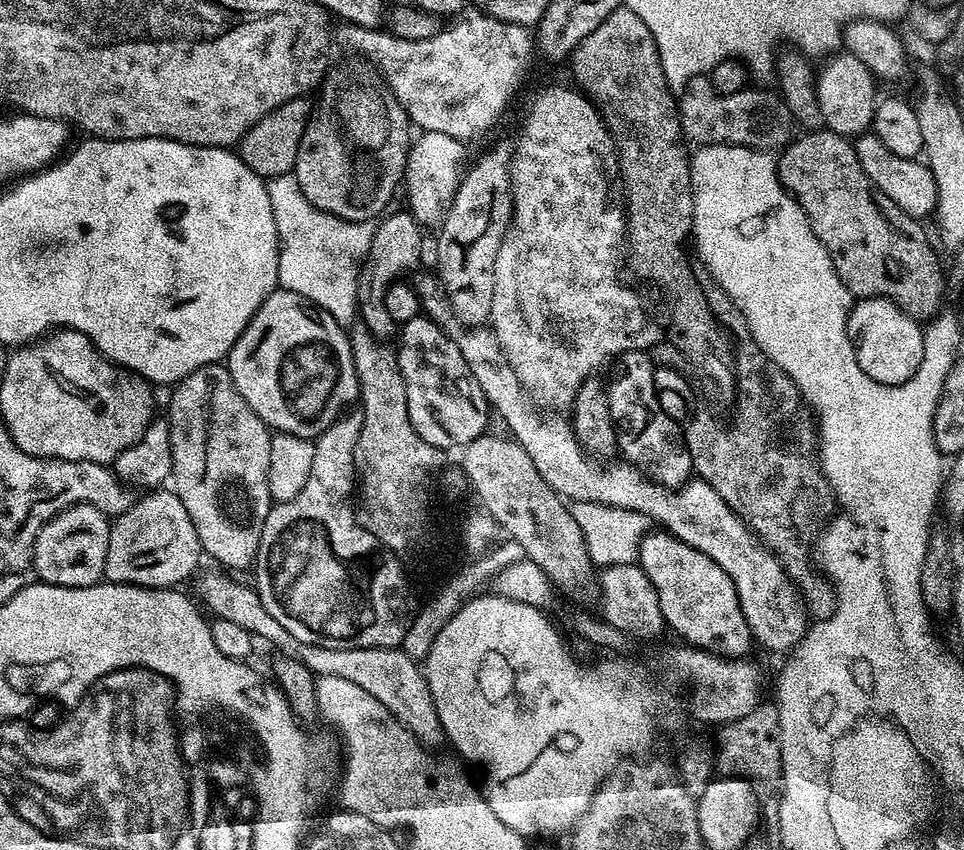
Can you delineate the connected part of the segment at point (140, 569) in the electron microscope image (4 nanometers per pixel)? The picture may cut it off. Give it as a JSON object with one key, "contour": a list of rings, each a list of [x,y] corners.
{"contour":[[[152,490],[137,499],[130,510],[111,521],[112,533],[110,546],[106,550],[106,570],[104,580],[109,584],[137,584],[140,588],[175,589],[199,566],[202,561],[202,549],[198,542],[198,530],[194,530],[194,522],[190,522],[190,514],[186,514],[186,506],[178,499],[175,491]]]}

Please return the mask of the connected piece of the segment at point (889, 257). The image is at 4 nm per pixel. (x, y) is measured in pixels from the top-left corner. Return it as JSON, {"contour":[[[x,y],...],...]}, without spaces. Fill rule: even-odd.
{"contour":[[[808,130],[804,137],[793,139],[782,156],[782,180],[789,192],[804,207],[820,240],[834,262],[838,278],[856,298],[882,296],[893,300],[907,316],[917,322],[927,322],[945,307],[946,268],[940,265],[940,256],[928,241],[928,232],[915,216],[906,214],[882,190],[870,182],[870,174],[858,162],[856,145],[837,132]]]}

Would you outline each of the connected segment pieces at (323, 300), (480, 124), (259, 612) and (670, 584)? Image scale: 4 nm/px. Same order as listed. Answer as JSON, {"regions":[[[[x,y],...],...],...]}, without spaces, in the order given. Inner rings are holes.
{"regions":[[[[294,174],[273,176],[267,181],[270,194],[270,206],[274,210],[274,222],[280,235],[280,257],[278,258],[279,287],[290,290],[294,294],[302,294],[302,298],[310,298],[326,314],[345,326],[351,325],[358,316],[358,290],[360,277],[356,263],[363,261],[372,245],[374,231],[371,223],[362,220],[343,220],[329,212],[318,210],[306,198],[302,186],[298,186],[298,178]]],[[[475,14],[469,20],[460,20],[453,28],[445,27],[436,33],[435,36],[426,38],[422,41],[407,41],[406,38],[394,37],[387,30],[380,28],[363,28],[357,24],[349,24],[347,22],[341,23],[340,29],[335,29],[334,40],[341,44],[348,52],[361,52],[378,71],[382,77],[383,83],[387,84],[388,89],[393,92],[398,98],[398,102],[406,110],[409,121],[417,129],[423,131],[438,131],[439,133],[448,134],[452,138],[456,138],[463,142],[470,142],[475,136],[480,136],[483,132],[488,132],[500,120],[500,115],[508,108],[508,103],[516,96],[516,91],[524,84],[524,79],[528,76],[528,67],[532,64],[532,52],[534,56],[534,36],[525,25],[511,24],[510,22],[502,22],[493,16],[485,16],[483,14]]],[[[223,571],[208,572],[196,584],[195,595],[199,603],[217,620],[235,622],[255,637],[260,637],[271,644],[279,655],[294,658],[306,665],[313,675],[345,678],[356,686],[362,687],[371,697],[384,706],[404,728],[408,728],[412,736],[430,750],[444,744],[446,737],[441,720],[438,718],[437,708],[433,704],[427,675],[421,667],[399,647],[356,647],[336,648],[314,646],[310,643],[299,642],[288,630],[281,625],[266,610],[261,598],[253,587],[239,584],[231,580]],[[204,604],[205,605],[204,605]],[[208,608],[209,609],[208,609]],[[420,668],[420,670],[419,670]]],[[[652,530],[640,543],[638,565],[658,592],[665,625],[681,636],[685,645],[713,652],[715,656],[744,658],[754,648],[734,582],[714,558],[686,546],[666,530]]]]}

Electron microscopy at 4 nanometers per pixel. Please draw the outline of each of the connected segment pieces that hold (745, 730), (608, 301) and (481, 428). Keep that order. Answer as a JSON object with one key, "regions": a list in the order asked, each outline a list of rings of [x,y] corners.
{"regions":[[[[762,702],[745,718],[723,724],[717,732],[718,750],[714,766],[720,776],[739,776],[754,784],[777,783],[782,778],[780,719],[775,703]]],[[[548,88],[532,104],[528,117],[524,120],[524,129],[520,132],[520,142],[514,146],[514,159],[511,163],[512,173],[512,224],[508,227],[506,238],[502,242],[502,250],[498,250],[498,266],[496,267],[496,285],[494,286],[494,306],[490,327],[495,332],[508,361],[520,380],[525,392],[544,410],[571,409],[574,398],[578,394],[578,386],[588,380],[599,364],[607,365],[610,358],[623,352],[639,352],[651,350],[662,340],[662,324],[644,305],[644,300],[632,288],[627,288],[620,281],[620,267],[626,264],[628,243],[628,214],[624,185],[620,177],[620,158],[616,155],[616,142],[608,130],[601,109],[583,92],[572,88]]],[[[421,314],[410,318],[398,332],[401,348],[396,352],[396,364],[406,386],[406,406],[410,410],[410,422],[430,446],[441,450],[463,449],[465,444],[477,440],[489,431],[488,399],[482,394],[482,386],[462,356],[462,350],[435,320]]]]}

